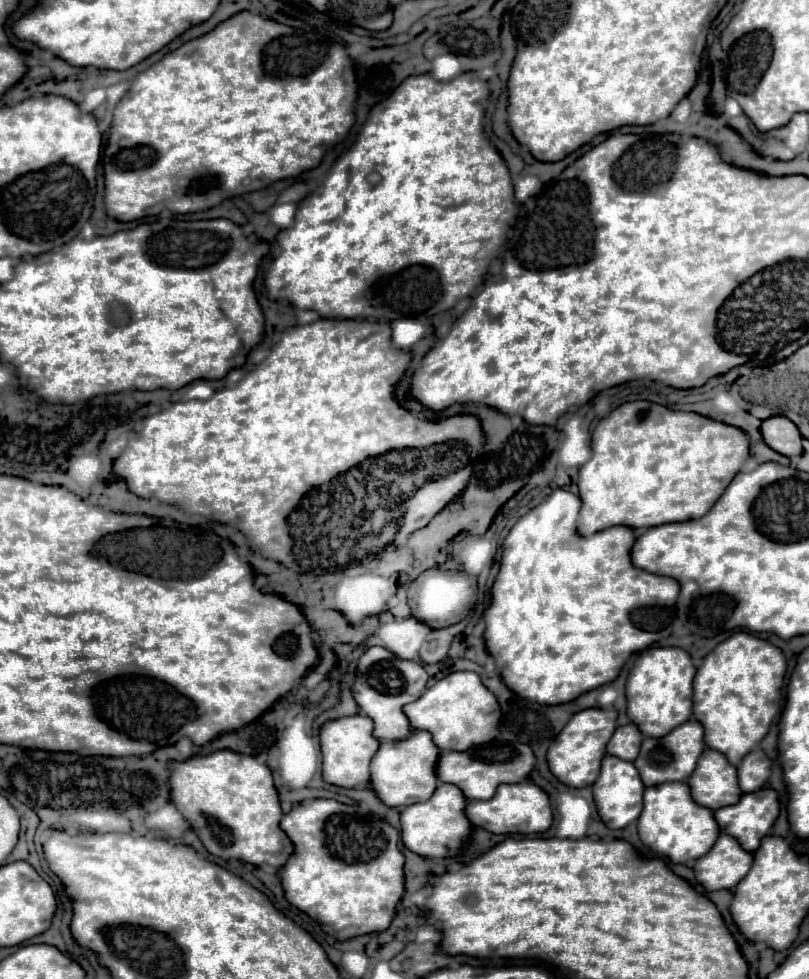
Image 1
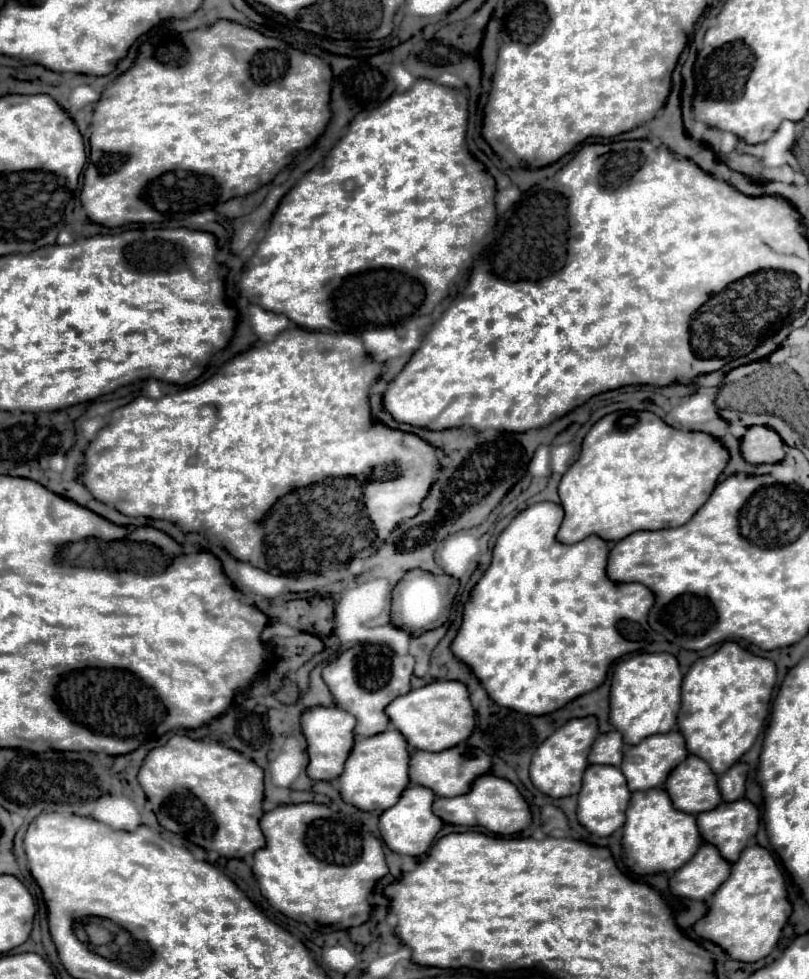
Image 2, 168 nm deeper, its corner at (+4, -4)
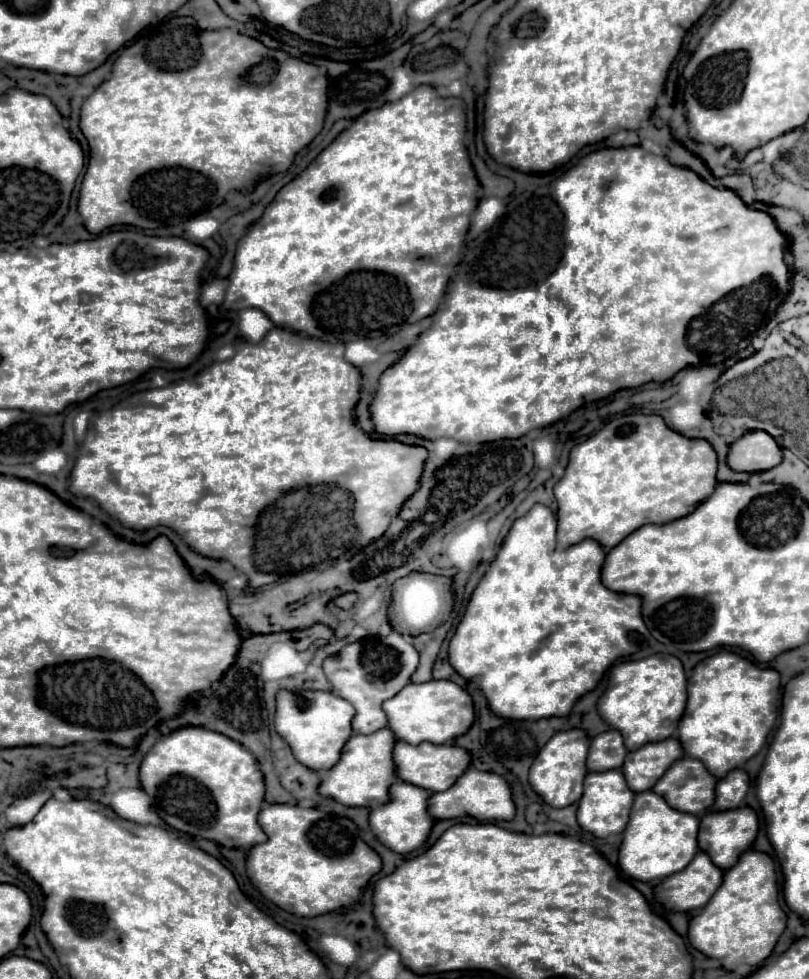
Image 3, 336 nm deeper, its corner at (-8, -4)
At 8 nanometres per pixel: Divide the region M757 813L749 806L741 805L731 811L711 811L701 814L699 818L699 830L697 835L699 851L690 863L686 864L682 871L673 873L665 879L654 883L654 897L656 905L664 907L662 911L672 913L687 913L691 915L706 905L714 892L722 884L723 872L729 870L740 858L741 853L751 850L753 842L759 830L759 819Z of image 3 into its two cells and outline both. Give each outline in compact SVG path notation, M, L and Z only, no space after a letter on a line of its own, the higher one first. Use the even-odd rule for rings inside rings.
M741 805L731 811L711 811L701 814L697 835L699 850L709 855L712 863L722 872L729 870L741 853L751 850L759 830L757 813L749 806Z
M699 850L690 863L686 864L682 871L673 873L665 879L654 883L654 897L656 905L664 907L662 911L672 913L687 913L691 915L706 905L707 900L711 899L714 892L722 884L723 872L716 867L709 855Z

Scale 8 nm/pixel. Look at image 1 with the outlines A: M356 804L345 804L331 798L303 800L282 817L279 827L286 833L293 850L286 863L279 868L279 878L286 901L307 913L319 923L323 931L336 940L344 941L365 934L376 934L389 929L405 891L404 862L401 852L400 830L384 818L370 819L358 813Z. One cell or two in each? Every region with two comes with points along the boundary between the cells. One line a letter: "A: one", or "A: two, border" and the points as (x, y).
A: one

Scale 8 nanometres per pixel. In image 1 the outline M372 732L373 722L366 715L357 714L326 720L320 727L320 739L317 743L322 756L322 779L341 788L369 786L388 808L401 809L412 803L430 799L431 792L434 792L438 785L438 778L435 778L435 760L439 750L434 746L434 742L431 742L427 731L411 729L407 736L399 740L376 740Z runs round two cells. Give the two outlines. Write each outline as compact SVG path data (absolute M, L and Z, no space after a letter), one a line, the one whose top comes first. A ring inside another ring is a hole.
M357 714L326 720L320 727L317 743L322 756L322 779L341 788L364 788L368 786L370 760L379 747L373 732L373 722L366 715Z
M411 729L407 736L399 740L379 740L379 747L370 760L368 786L388 808L401 809L428 800L438 785L438 778L435 778L435 760L438 755L438 747L434 746L431 736L424 730Z

